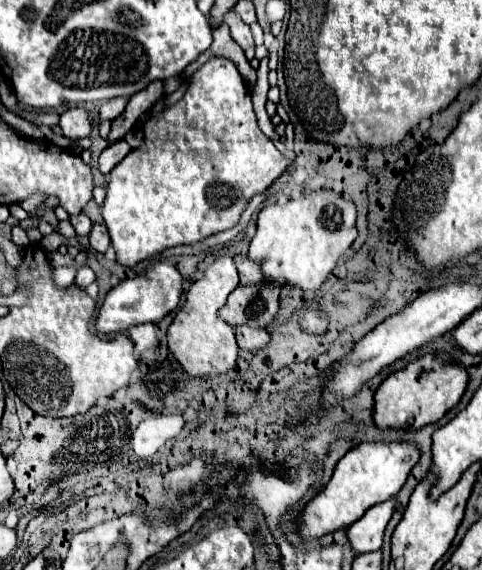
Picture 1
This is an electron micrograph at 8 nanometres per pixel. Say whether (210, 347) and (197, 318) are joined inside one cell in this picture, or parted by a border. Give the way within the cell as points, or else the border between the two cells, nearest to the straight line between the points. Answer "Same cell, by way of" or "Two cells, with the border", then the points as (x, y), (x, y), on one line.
Same cell, by way of (200, 333)

